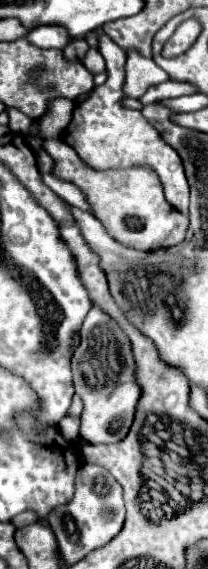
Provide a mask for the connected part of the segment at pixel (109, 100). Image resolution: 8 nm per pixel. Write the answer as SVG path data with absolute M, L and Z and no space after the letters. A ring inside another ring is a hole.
M96 28L94 32L98 36L98 52L106 60L108 80L102 86L96 86L88 100L76 104L72 120L62 134L62 142L72 146L76 154L94 170L124 170L124 168L154 170L162 182L166 200L170 200L170 204L174 204L178 212L188 216L188 182L184 176L180 156L160 138L154 126L150 126L138 110L122 108L120 100L124 98L122 84L124 84L126 54L108 38L108 34L102 28Z

